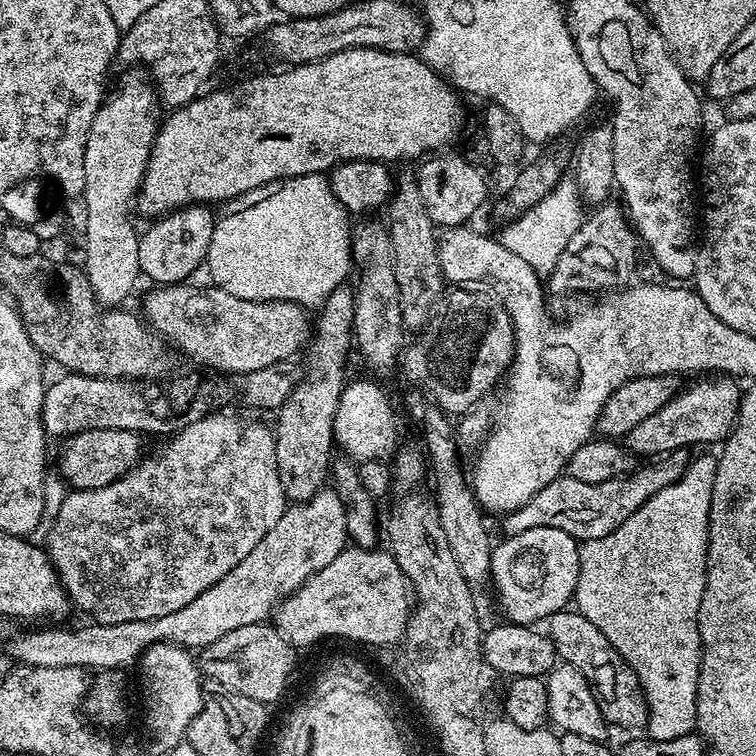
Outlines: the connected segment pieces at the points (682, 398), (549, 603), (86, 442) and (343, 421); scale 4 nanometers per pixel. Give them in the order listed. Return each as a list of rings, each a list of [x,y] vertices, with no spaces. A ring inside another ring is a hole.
[[[723,374],[693,380],[696,381],[689,388],[688,385],[681,387],[679,394],[666,402],[658,414],[650,414],[650,418],[638,422],[634,430],[623,436],[629,452],[637,457],[644,456],[640,458],[659,458],[679,448],[691,449],[691,444],[719,445],[728,439],[740,409],[741,385],[733,377]]]
[[[538,526],[522,534],[505,535],[490,558],[490,584],[496,587],[496,600],[510,624],[536,626],[548,617],[569,607],[576,595],[580,569],[580,544],[566,530]]]
[[[95,428],[85,432],[75,432],[67,437],[64,449],[60,452],[59,475],[72,490],[82,488],[101,488],[108,486],[118,478],[122,478],[142,459],[140,453],[141,433],[130,430],[110,430],[109,428]]]
[[[372,380],[345,383],[338,410],[334,414],[332,439],[335,447],[339,451],[341,448],[344,451],[341,453],[353,462],[387,461],[398,448],[396,439],[400,436],[400,424],[396,421],[396,412],[383,390],[375,384],[377,381]]]

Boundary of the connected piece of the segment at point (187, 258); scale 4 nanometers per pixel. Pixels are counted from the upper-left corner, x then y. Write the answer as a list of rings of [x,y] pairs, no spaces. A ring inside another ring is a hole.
[[[189,204],[187,208],[177,208],[175,212],[169,212],[167,216],[162,216],[151,221],[152,224],[145,232],[139,233],[138,242],[138,266],[145,277],[149,276],[156,286],[165,284],[185,283],[196,271],[201,271],[202,265],[208,259],[210,250],[210,238],[214,238],[214,226],[217,217],[212,216],[213,209],[203,204]]]

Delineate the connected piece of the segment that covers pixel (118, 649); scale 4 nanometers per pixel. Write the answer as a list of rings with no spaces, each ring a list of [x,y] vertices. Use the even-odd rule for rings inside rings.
[[[324,486],[308,500],[285,507],[282,518],[274,522],[262,542],[258,542],[258,546],[254,546],[226,578],[214,582],[210,590],[202,590],[202,594],[198,594],[194,602],[186,602],[182,610],[142,622],[88,622],[85,628],[40,626],[37,632],[13,635],[7,641],[6,652],[20,666],[125,670],[131,664],[133,667],[142,653],[155,644],[179,644],[181,648],[199,650],[210,646],[210,642],[218,642],[222,634],[238,630],[238,626],[265,623],[280,601],[298,591],[315,572],[322,570],[322,566],[328,566],[338,558],[348,543],[342,498],[338,498],[331,486]]]

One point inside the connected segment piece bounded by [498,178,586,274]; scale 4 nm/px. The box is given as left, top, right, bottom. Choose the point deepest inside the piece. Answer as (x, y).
(538, 236)

